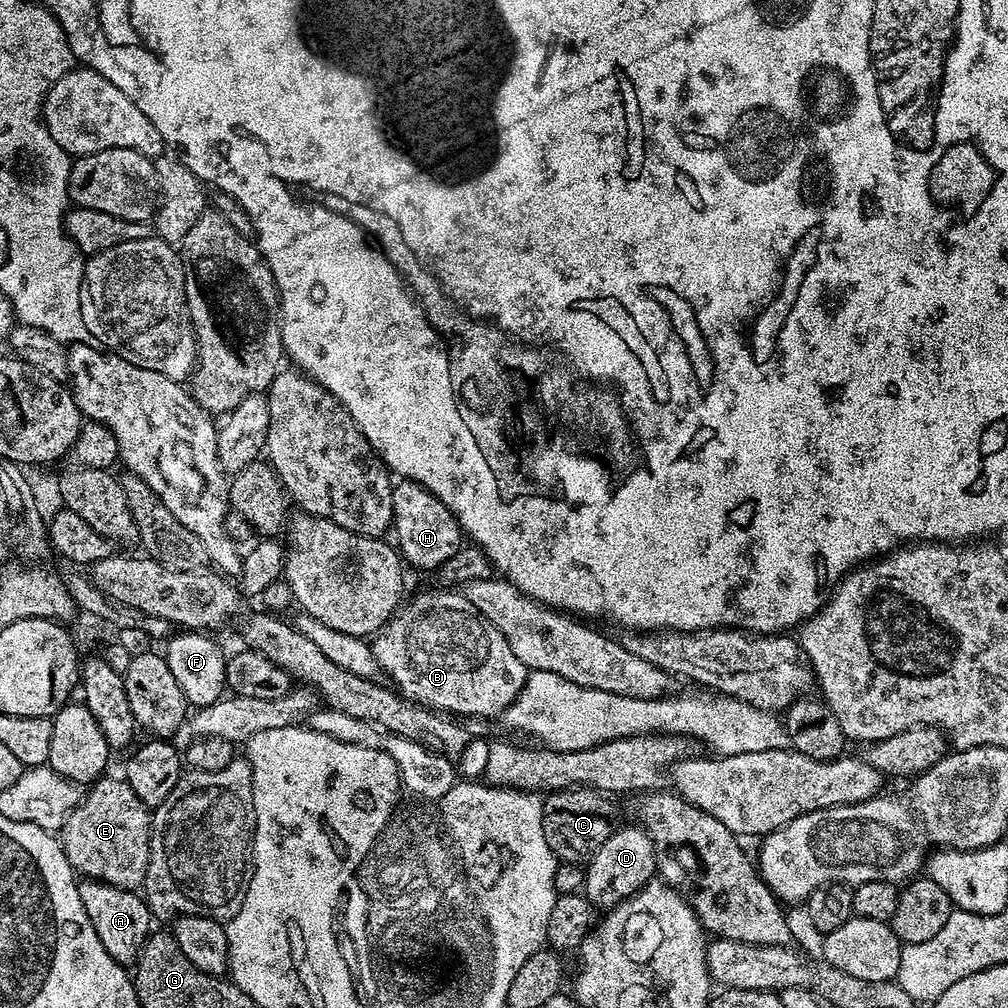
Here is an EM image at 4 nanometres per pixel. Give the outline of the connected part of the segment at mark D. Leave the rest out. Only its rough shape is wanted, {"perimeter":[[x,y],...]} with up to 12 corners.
{"perimeter":[[620,826],[588,861],[583,895],[611,910],[656,875],[639,826]]}

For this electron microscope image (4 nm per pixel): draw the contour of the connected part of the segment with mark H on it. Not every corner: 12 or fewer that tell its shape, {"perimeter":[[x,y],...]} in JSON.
{"perimeter":[[418,482],[392,486],[395,547],[439,570],[462,547],[456,516]]}

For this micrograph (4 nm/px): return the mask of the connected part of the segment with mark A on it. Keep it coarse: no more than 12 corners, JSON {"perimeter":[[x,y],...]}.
{"perimeter":[[80,884],[86,918],[114,962],[135,965],[154,917],[143,895]]}

